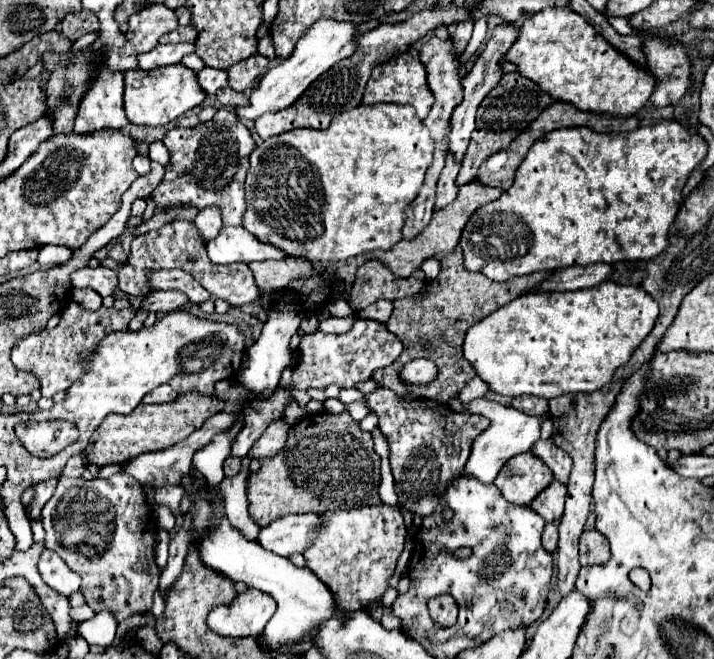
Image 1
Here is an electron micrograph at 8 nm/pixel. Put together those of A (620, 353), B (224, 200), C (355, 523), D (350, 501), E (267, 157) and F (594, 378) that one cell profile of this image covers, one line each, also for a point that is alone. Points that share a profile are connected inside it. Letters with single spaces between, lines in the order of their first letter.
A F
B
C
D
E

